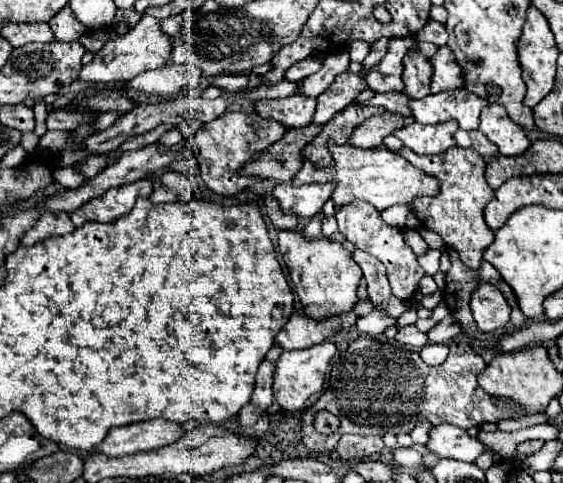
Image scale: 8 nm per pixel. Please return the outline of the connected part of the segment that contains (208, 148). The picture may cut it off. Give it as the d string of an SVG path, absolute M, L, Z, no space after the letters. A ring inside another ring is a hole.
M225 112L217 120L203 124L203 128L191 140L191 150L199 160L201 178L205 186L223 196L233 196L243 188L247 188L249 178L237 176L241 164L261 154L269 144L281 140L285 132L287 132L285 126L273 122L273 118L257 118L255 114L245 114L245 112Z

